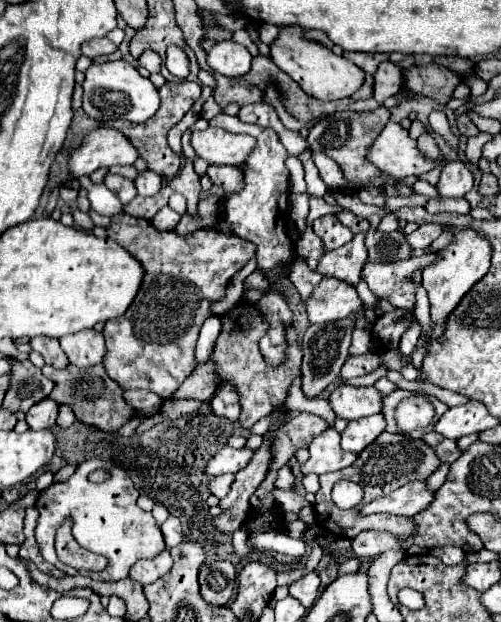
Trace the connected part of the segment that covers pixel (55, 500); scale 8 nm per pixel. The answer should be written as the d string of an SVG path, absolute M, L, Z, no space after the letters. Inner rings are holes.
M90 459L90 461L80 463L76 473L66 483L50 485L46 491L40 493L40 497L36 501L36 507L40 511L40 519L36 525L36 537L38 537L38 547L40 547L42 557L48 563L62 569L66 575L86 575L86 577L100 579L100 581L126 579L130 567L136 561L154 559L154 555L158 555L160 551L166 549L162 531L156 525L156 519L152 517L152 513L142 511L136 505L138 495L140 493L136 491L130 475L122 467L118 467L110 461L104 461L104 459ZM96 469L110 471L110 479L104 483L90 483L88 473L92 473ZM68 515L74 519L72 535L78 541L78 545L92 551L92 553L104 555L110 561L104 571L100 571L100 573L78 571L78 569L68 567L58 561L56 549L54 549L54 533L62 525L64 517L68 517Z

